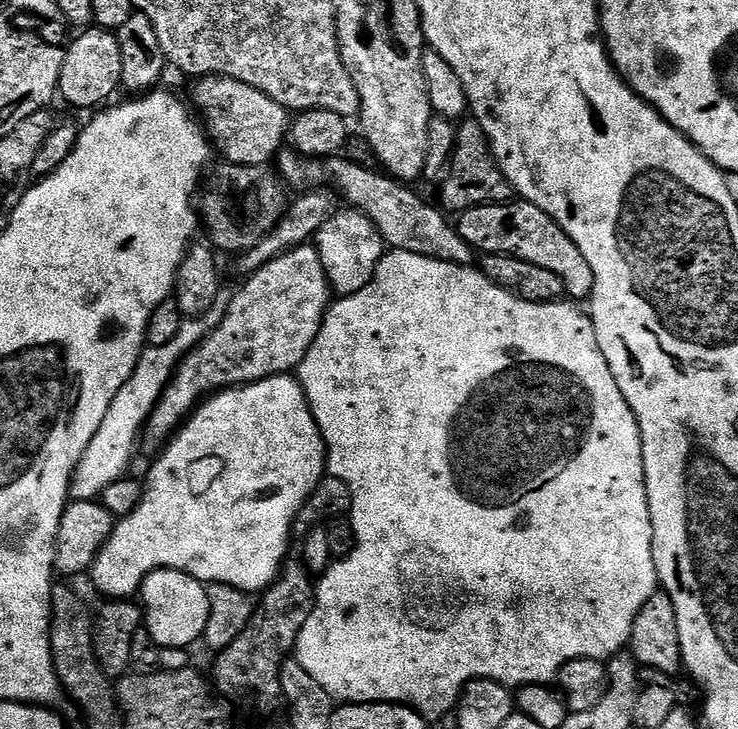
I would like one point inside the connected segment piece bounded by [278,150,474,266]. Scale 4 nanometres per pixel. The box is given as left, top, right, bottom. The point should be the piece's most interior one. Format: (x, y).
(406, 222)

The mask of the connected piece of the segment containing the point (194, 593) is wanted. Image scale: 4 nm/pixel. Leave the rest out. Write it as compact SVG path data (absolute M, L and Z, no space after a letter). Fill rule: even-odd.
M157 568L144 578L139 595L142 599L142 620L147 632L161 648L188 648L195 640L199 641L206 630L206 618L210 618L210 602L207 587L193 576L187 576L173 568Z

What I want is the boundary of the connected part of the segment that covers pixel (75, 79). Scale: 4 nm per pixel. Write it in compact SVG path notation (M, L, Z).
M88 26L81 32L84 33L72 45L67 45L64 53L58 96L76 108L96 110L107 105L116 88L121 87L122 46L115 31L99 26Z

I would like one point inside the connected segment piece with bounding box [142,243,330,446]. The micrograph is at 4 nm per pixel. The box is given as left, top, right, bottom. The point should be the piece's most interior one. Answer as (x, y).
(267, 329)

